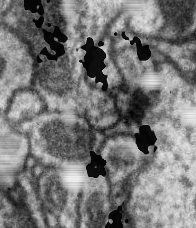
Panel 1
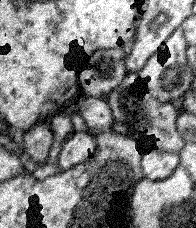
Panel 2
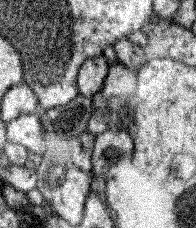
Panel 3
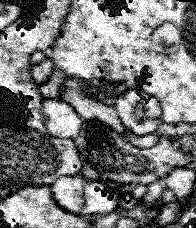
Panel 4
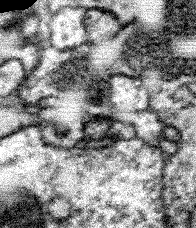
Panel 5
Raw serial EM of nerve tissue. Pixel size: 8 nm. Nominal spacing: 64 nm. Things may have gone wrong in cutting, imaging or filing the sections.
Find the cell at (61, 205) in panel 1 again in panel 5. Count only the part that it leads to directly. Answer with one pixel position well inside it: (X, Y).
(76, 75)

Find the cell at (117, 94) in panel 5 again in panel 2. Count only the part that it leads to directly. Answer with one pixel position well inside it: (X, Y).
(80, 145)

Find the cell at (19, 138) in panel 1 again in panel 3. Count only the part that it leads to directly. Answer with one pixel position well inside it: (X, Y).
(17, 154)

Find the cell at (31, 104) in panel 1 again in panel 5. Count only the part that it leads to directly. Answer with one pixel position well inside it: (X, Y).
(100, 27)

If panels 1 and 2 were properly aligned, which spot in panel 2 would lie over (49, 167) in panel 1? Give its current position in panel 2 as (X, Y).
(168, 95)

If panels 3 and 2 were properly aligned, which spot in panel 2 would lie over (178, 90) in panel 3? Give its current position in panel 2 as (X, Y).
(17, 93)

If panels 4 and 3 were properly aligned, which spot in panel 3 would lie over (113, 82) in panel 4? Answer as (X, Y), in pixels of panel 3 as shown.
(132, 123)

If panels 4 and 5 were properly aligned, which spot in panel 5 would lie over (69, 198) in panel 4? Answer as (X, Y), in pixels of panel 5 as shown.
(97, 25)

